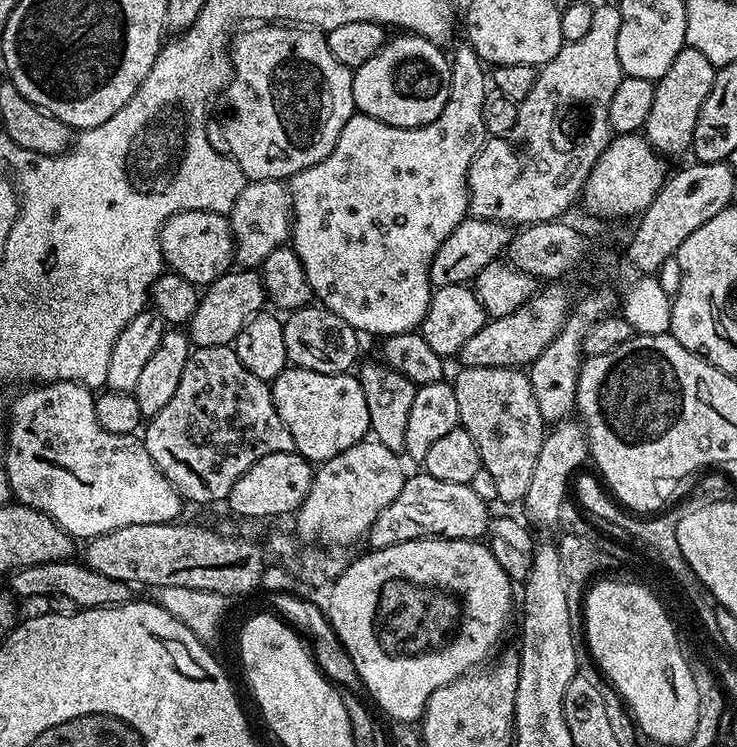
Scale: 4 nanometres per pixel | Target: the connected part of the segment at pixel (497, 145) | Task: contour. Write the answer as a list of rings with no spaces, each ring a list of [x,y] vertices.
[[[597,3],[590,14],[590,30],[586,30],[586,34],[582,34],[582,38],[564,43],[558,50],[558,54],[554,54],[551,62],[543,65],[537,71],[536,81],[530,90],[530,94],[526,94],[526,98],[518,105],[515,126],[507,132],[507,135],[493,136],[484,141],[484,147],[481,148],[479,154],[474,158],[474,162],[468,171],[468,210],[475,219],[496,220],[500,224],[507,224],[509,226],[547,224],[559,221],[563,217],[560,215],[575,200],[577,203],[581,199],[584,183],[590,178],[590,170],[594,170],[598,158],[606,150],[606,146],[612,141],[614,135],[610,126],[610,102],[614,98],[614,90],[618,90],[620,81],[625,77],[622,66],[618,62],[618,30],[621,26],[622,14],[615,3],[600,5]]]

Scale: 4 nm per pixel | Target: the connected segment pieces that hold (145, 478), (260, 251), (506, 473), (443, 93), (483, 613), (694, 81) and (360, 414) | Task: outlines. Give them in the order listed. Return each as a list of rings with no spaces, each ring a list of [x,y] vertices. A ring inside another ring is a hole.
[[[59,380],[53,384],[40,384],[39,386],[28,386],[25,388],[28,389],[12,404],[12,413],[8,416],[8,445],[5,446],[4,456],[2,456],[2,462],[6,466],[6,478],[10,482],[10,490],[19,503],[24,504],[27,508],[45,512],[61,530],[69,532],[73,538],[80,542],[87,542],[93,536],[101,536],[107,532],[113,532],[122,526],[170,524],[181,519],[180,511],[186,507],[186,501],[179,490],[168,481],[166,474],[162,474],[162,470],[158,470],[154,458],[150,458],[150,454],[146,450],[143,439],[137,438],[135,435],[119,436],[118,434],[110,434],[110,430],[102,430],[98,417],[94,415],[96,396],[93,389],[88,388],[84,384],[75,384],[65,380]]]
[[[248,180],[238,194],[231,212],[227,213],[232,227],[234,260],[241,269],[256,270],[270,254],[281,247],[292,231],[292,194],[283,180]]]
[[[463,367],[459,371],[452,385],[457,395],[461,427],[464,427],[474,438],[479,448],[481,467],[493,475],[494,482],[497,484],[499,501],[519,503],[523,501],[526,490],[529,489],[531,475],[538,460],[538,451],[546,435],[546,421],[542,418],[541,411],[538,410],[528,377],[523,371],[511,368]]]
[[[396,34],[384,47],[379,48],[362,66],[352,74],[352,93],[356,112],[378,118],[395,128],[421,128],[446,106],[452,85],[452,66],[441,45],[430,42],[421,36]]]
[[[415,540],[402,542],[398,546],[372,548],[365,556],[358,557],[353,564],[352,561],[345,563],[342,574],[332,581],[327,589],[329,592],[326,611],[328,621],[334,626],[342,646],[346,646],[350,658],[354,658],[354,666],[360,675],[363,691],[365,693],[368,691],[372,695],[373,702],[386,715],[393,716],[391,718],[393,721],[416,722],[423,717],[424,708],[428,704],[430,694],[434,694],[434,690],[479,669],[497,651],[496,643],[499,642],[500,635],[508,624],[508,615],[512,612],[512,588],[514,588],[514,581],[508,577],[506,570],[502,570],[502,566],[498,566],[498,558],[494,558],[491,547],[487,543],[478,540]]]
[[[685,46],[670,62],[670,70],[662,74],[660,80],[655,81],[654,106],[650,106],[650,114],[646,118],[642,132],[649,144],[661,153],[685,152],[692,146],[692,135],[698,122],[698,114],[706,96],[710,94],[710,86],[714,86],[716,67],[710,58],[698,54],[698,50]]]
[[[289,366],[270,381],[274,410],[278,410],[278,418],[290,430],[290,438],[294,438],[296,451],[307,460],[323,462],[342,454],[342,450],[350,450],[359,440],[365,439],[370,432],[370,410],[366,410],[366,394],[362,394],[359,379],[352,374],[318,374],[314,370]]]

